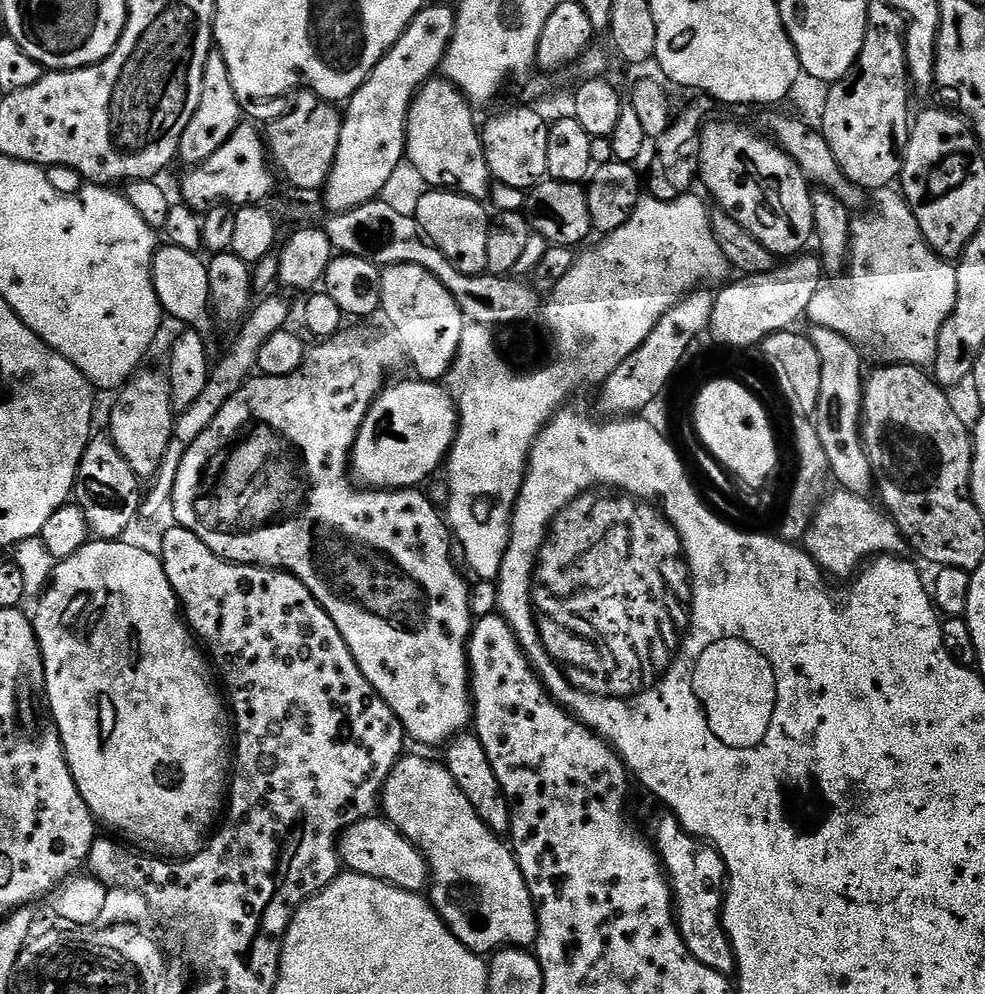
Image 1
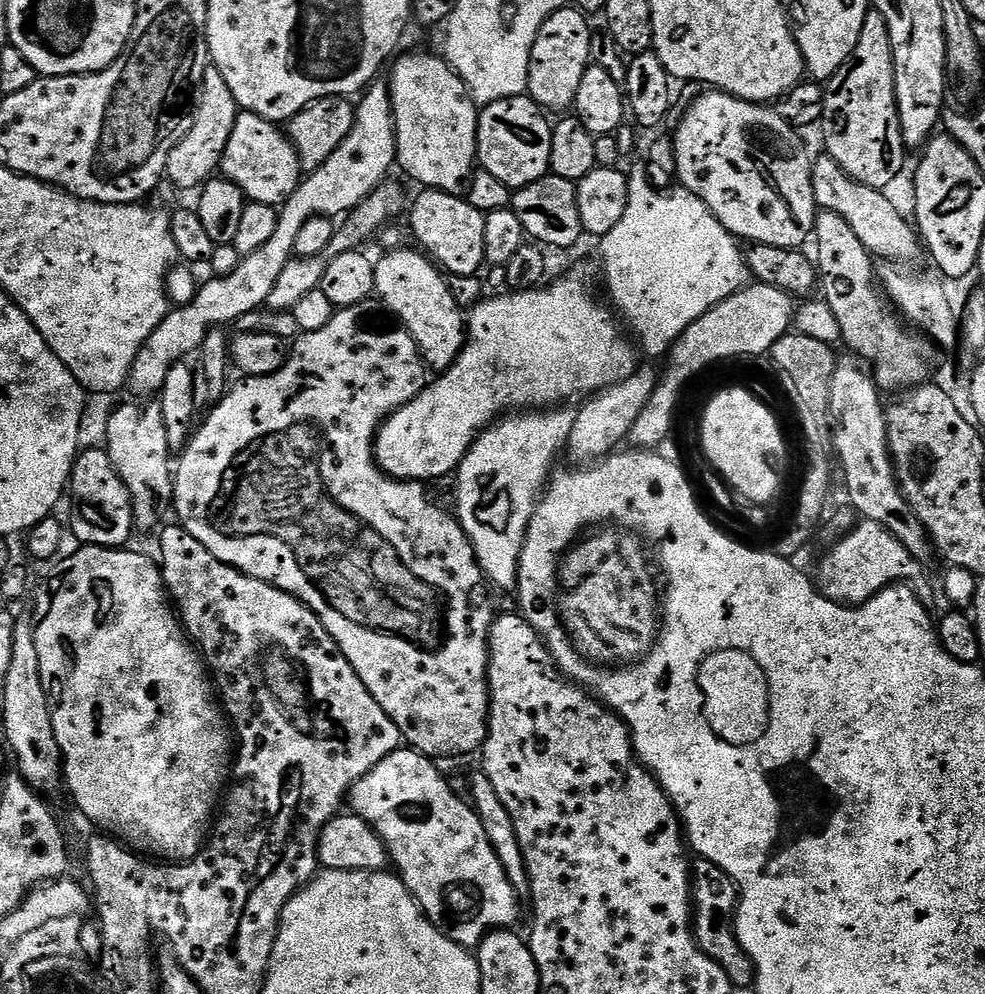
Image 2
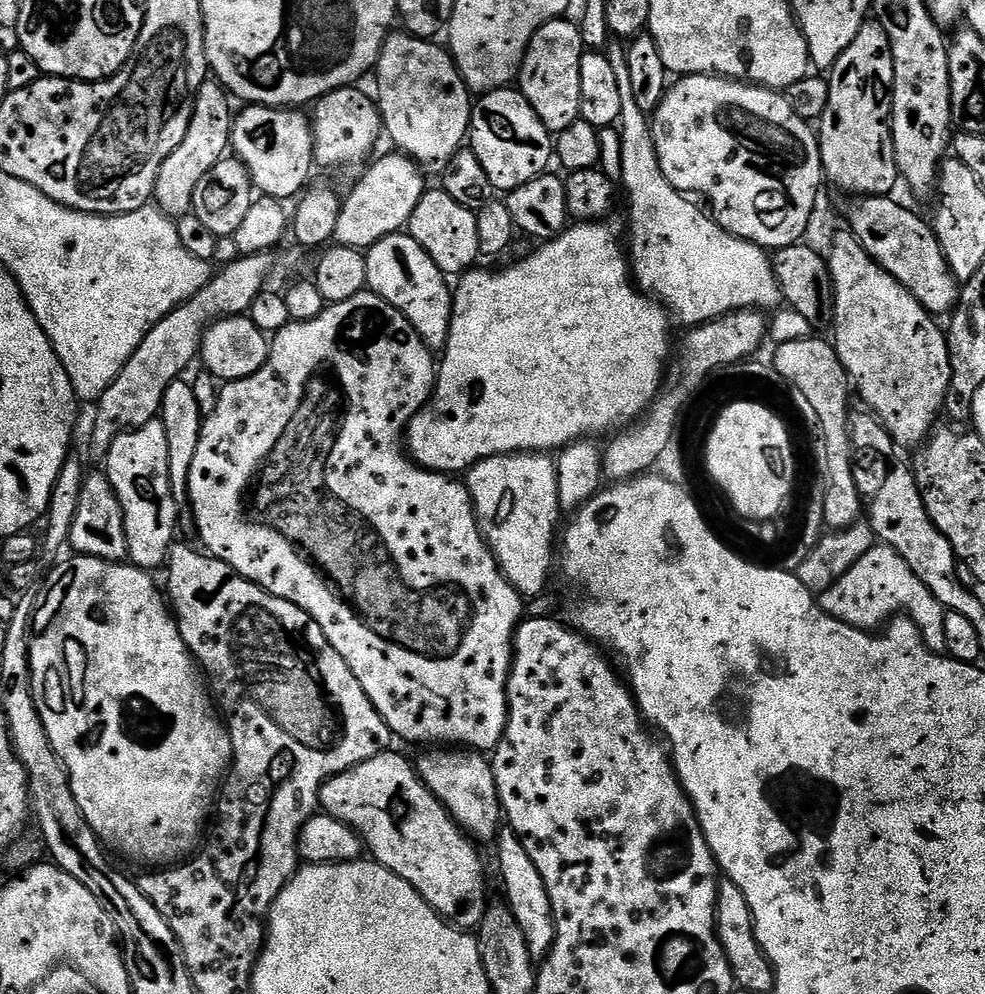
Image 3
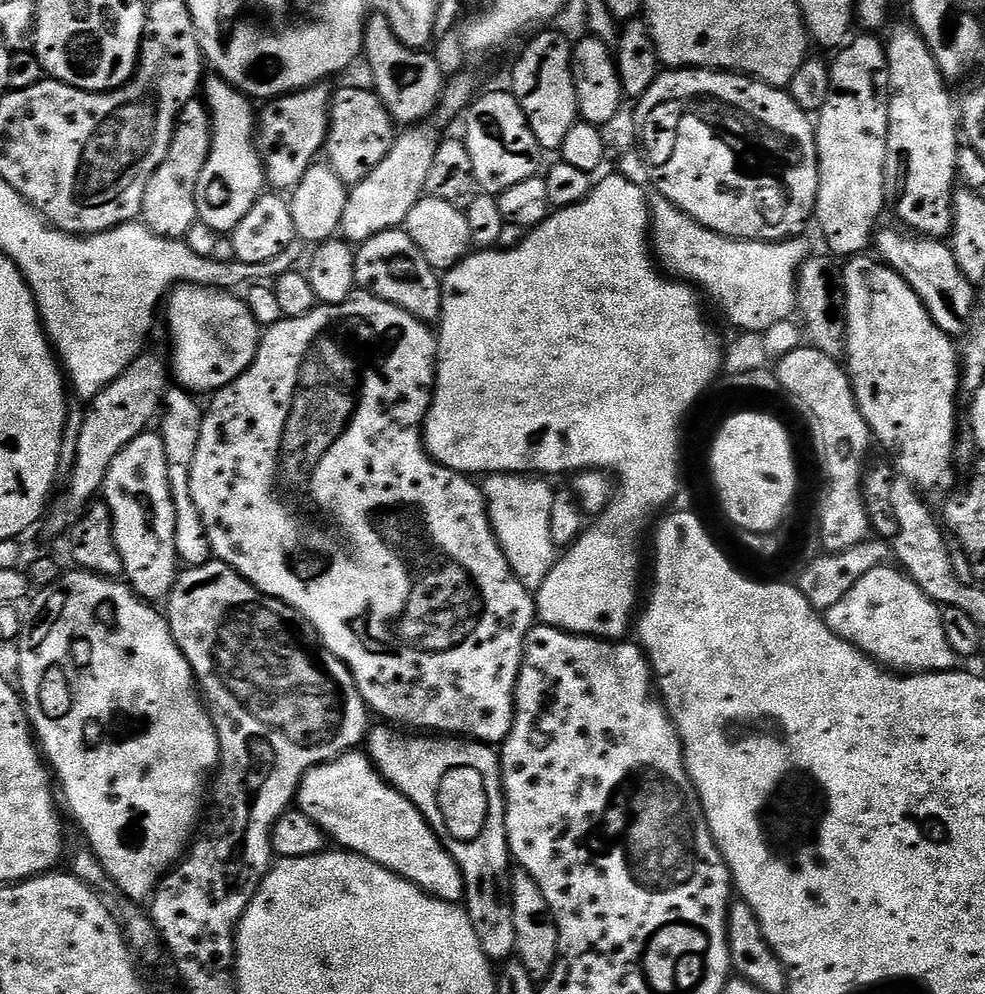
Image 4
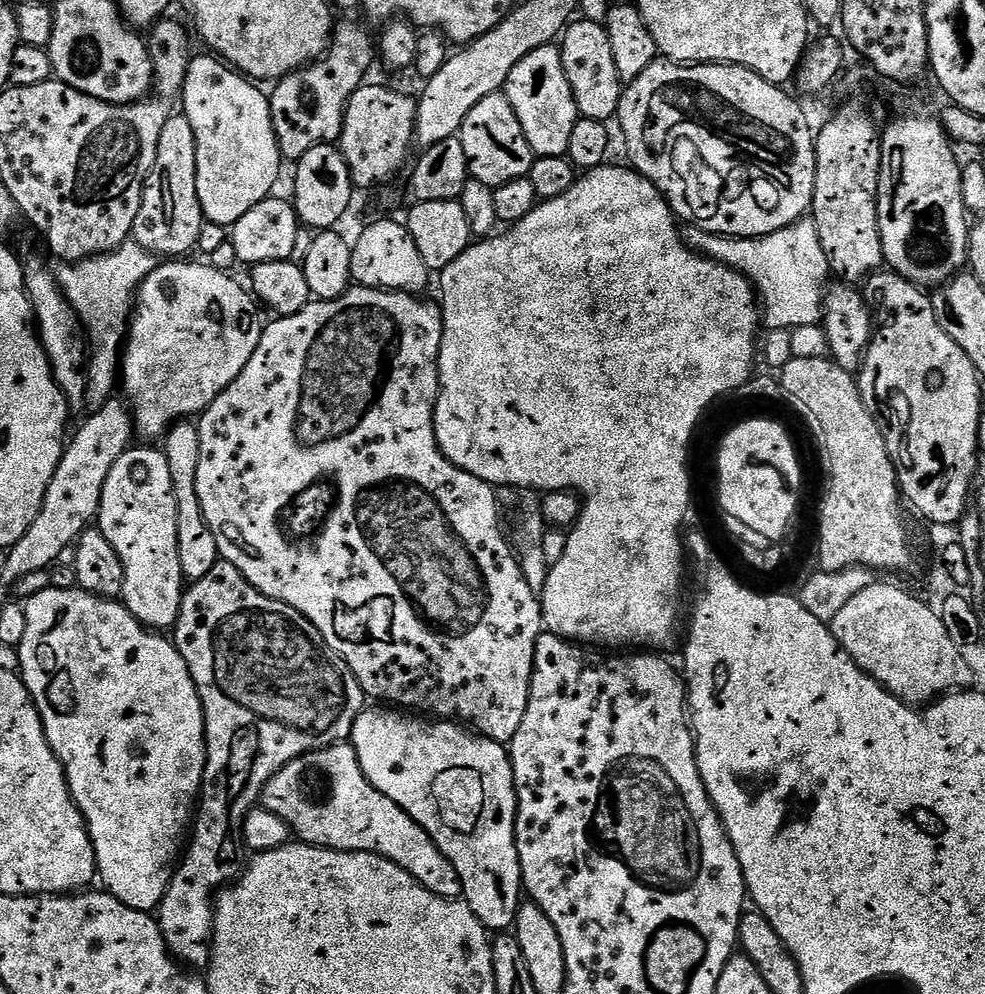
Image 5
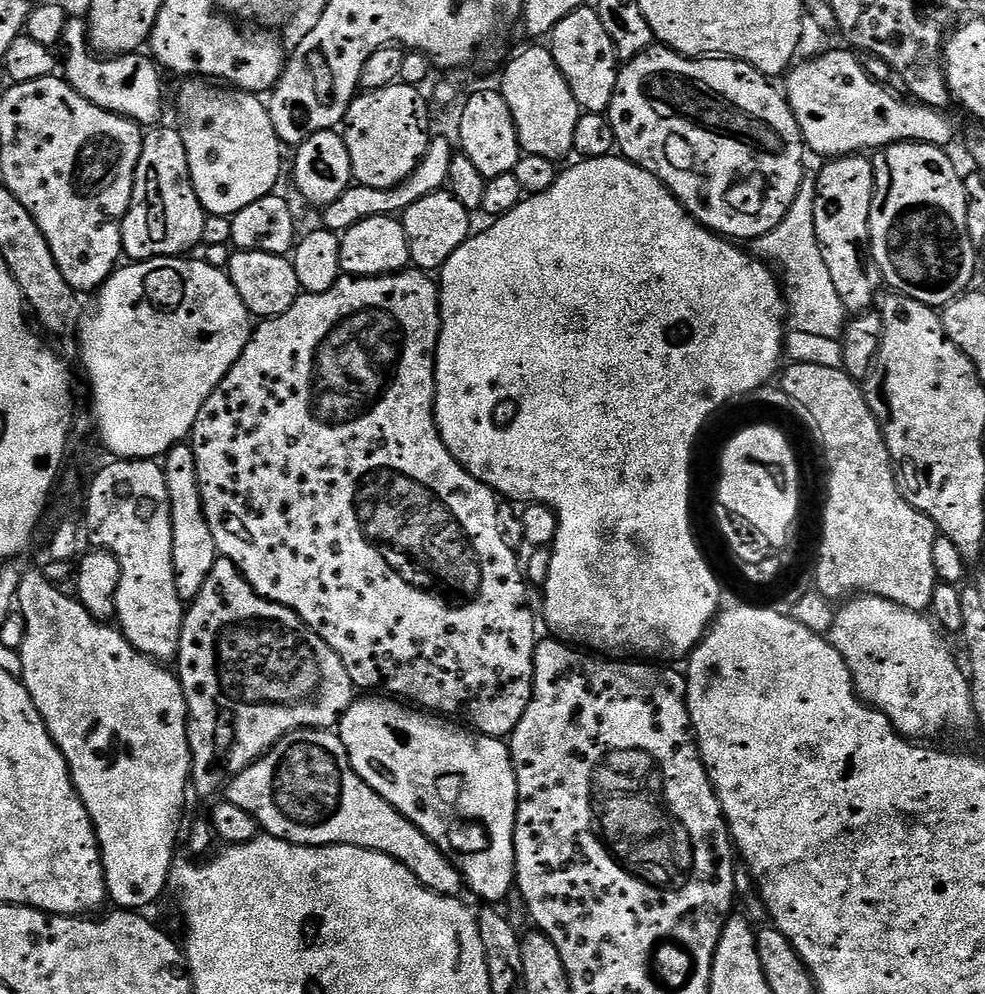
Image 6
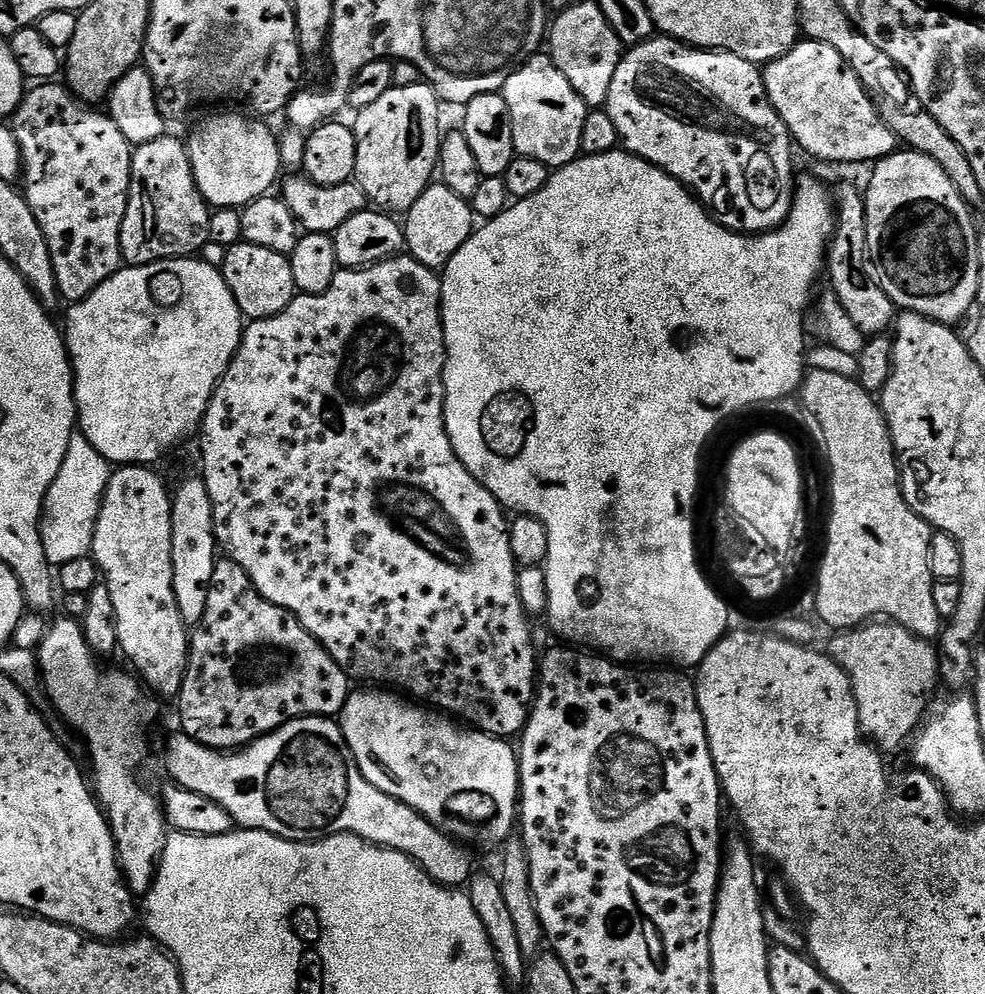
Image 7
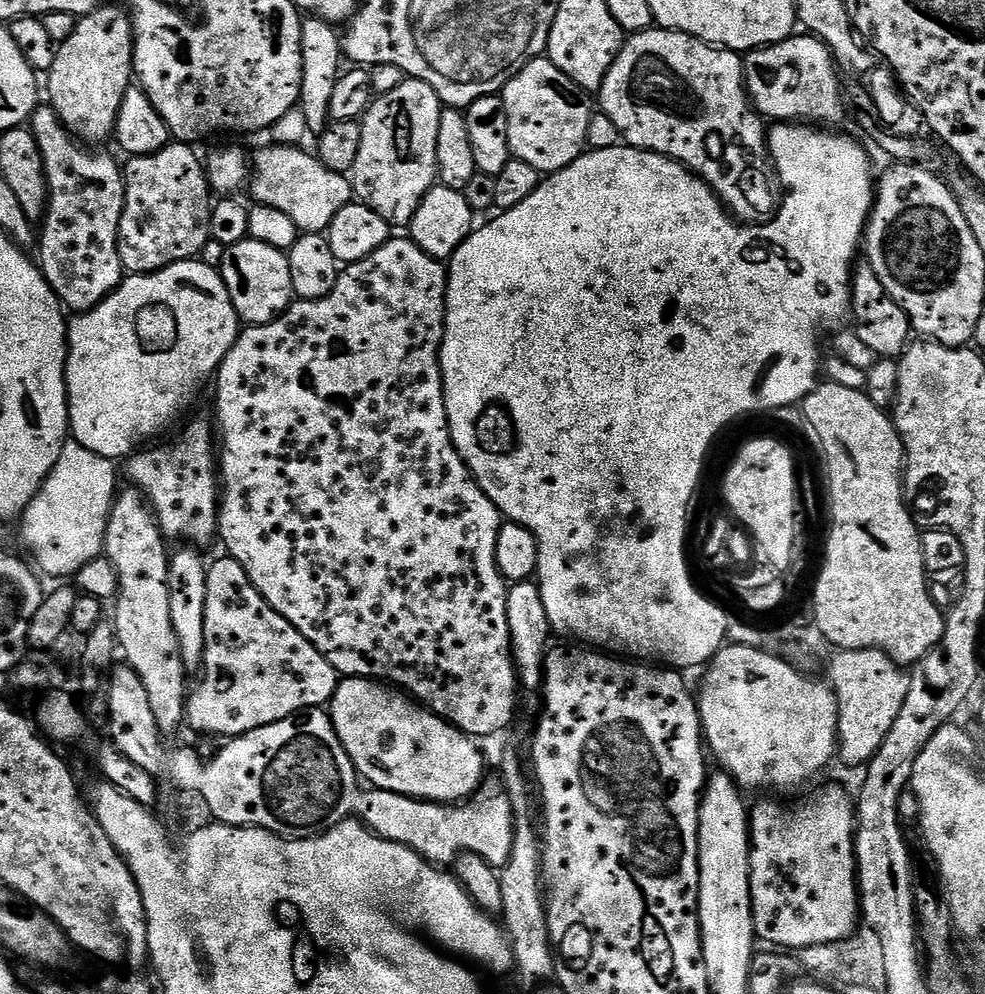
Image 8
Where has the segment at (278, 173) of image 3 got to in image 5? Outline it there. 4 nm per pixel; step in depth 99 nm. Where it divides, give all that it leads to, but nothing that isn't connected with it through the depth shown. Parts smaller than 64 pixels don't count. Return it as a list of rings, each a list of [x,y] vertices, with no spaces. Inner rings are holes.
[[[344,24],[332,33],[328,51],[319,60],[283,76],[270,92],[274,134],[283,159],[295,162],[319,144],[339,141],[344,129],[344,108],[365,83],[368,67],[374,64],[374,36],[364,28]]]

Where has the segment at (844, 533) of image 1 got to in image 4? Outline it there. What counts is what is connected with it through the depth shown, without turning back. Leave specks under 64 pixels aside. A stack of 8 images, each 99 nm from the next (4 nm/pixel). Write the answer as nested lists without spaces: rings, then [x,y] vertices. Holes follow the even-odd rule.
[[[892,567],[870,570],[840,602],[826,611],[832,632],[897,674],[953,671],[958,657],[946,640],[941,605],[931,600],[907,572]]]

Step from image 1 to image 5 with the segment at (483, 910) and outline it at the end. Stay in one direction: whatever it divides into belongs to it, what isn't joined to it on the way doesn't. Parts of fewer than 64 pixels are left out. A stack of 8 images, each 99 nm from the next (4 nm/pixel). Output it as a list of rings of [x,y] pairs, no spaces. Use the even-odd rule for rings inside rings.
[[[341,742],[328,748],[316,748],[282,766],[282,770],[273,774],[263,790],[262,807],[278,814],[282,822],[289,824],[297,841],[312,844],[315,848],[333,848],[339,852],[372,852],[375,856],[393,860],[436,896],[454,900],[461,895],[460,879],[454,866],[441,854],[430,834],[426,834],[426,830],[422,830],[422,826],[418,826],[418,822],[414,822],[406,810],[386,798],[386,794],[379,792],[364,777],[351,743]]]

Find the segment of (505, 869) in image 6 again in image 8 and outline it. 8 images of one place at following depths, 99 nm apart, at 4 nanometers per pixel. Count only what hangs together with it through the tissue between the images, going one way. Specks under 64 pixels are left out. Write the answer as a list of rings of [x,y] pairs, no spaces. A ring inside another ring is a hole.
[[[363,676],[341,679],[330,701],[330,715],[334,730],[346,754],[350,754],[357,773],[365,781],[368,779],[373,789],[415,796],[418,800],[430,800],[437,804],[455,805],[467,801],[482,787],[486,773],[484,756],[476,745],[479,743],[387,683]]]

